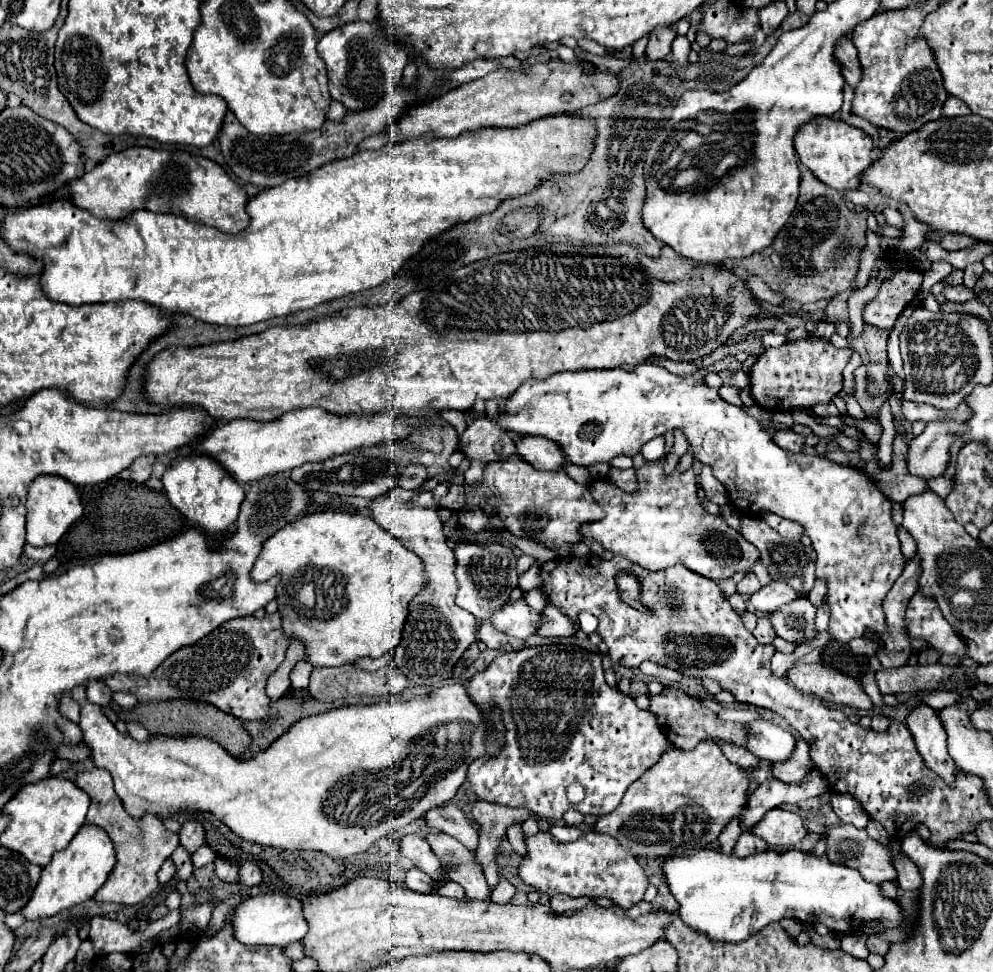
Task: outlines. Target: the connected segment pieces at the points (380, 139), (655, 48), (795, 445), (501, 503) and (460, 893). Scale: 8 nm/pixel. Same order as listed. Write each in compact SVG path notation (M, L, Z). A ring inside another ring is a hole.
M377 134L371 137L368 137L363 142L358 145L357 151L360 152L362 150L378 150L382 146L386 145L389 142L388 137L383 134Z
M664 26L650 32L650 42L646 48L648 60L664 60L672 50L672 40L678 36L676 26Z
M780 430L774 434L774 442L790 452L802 452L804 448L804 436L792 432L792 430Z
M512 456L504 462L492 462L484 468L484 476L474 486L466 486L472 496L470 504L490 504L496 516L502 518L504 528L520 538L540 540L556 554L570 554L572 544L582 542L582 526L602 520L604 510L592 498L588 486L574 482L564 470L542 472L528 466L520 456Z
M444 882L444 884L440 884L436 892L442 896L448 896L448 898L456 898L456 900L466 898L464 890L462 890L458 884L454 884L454 882Z

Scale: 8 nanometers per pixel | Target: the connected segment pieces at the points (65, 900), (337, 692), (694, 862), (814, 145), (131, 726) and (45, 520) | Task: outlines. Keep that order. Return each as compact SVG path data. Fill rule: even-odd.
M82 826L82 830L72 838L72 842L64 850L56 852L52 856L52 862L46 868L42 868L42 876L38 880L36 890L32 892L32 898L28 900L24 910L20 910L22 916L28 922L34 922L56 916L62 910L90 900L96 894L96 890L106 882L108 874L112 872L114 860L116 856L108 834L92 826Z
M340 666L340 668L314 668L308 690L316 700L332 702L332 700L340 700L344 696L358 696L358 694L366 694L366 696L400 694L406 684L408 684L408 680L404 678L404 674L400 674L400 670L396 666L384 666L382 670L376 670L376 672L358 670L356 666Z
M698 850L694 854L670 854L660 864L666 884L672 896L678 900L680 910L678 916L688 922L698 932L708 934L712 940L724 942L742 942L752 934L760 932L770 922L778 922L782 918L796 918L804 924L826 924L832 932L850 934L860 930L860 926L880 920L886 928L902 926L902 910L900 906L884 898L876 884L868 884L856 870L846 866L836 866L828 862L828 858L816 858L804 852L784 852L778 854L774 850L752 854L748 858L736 858L732 854L724 854L720 850Z
M816 118L814 122L800 128L796 136L796 152L804 166L808 166L814 176L834 190L856 190L860 188L862 172L872 164L872 138L842 120Z
M126 722L126 730L128 730L128 734L134 738L134 740L148 740L148 736L150 736L150 732L140 724L140 722Z
M38 476L28 486L26 498L26 542L32 546L56 545L62 534L68 532L72 522L80 518L82 504L80 496L72 482L64 480L62 476Z

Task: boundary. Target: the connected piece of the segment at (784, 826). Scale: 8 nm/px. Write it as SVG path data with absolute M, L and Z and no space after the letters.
M782 808L770 810L750 832L760 836L768 844L768 848L792 846L806 836L802 816Z

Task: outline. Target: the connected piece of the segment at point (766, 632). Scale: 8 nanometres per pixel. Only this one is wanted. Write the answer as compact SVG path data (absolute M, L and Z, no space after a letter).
M760 616L758 618L758 626L754 628L754 638L760 642L760 644L768 644L768 642L772 642L774 638L776 638L776 632L772 630L772 626L770 626L770 622L768 622L768 618L766 616Z

